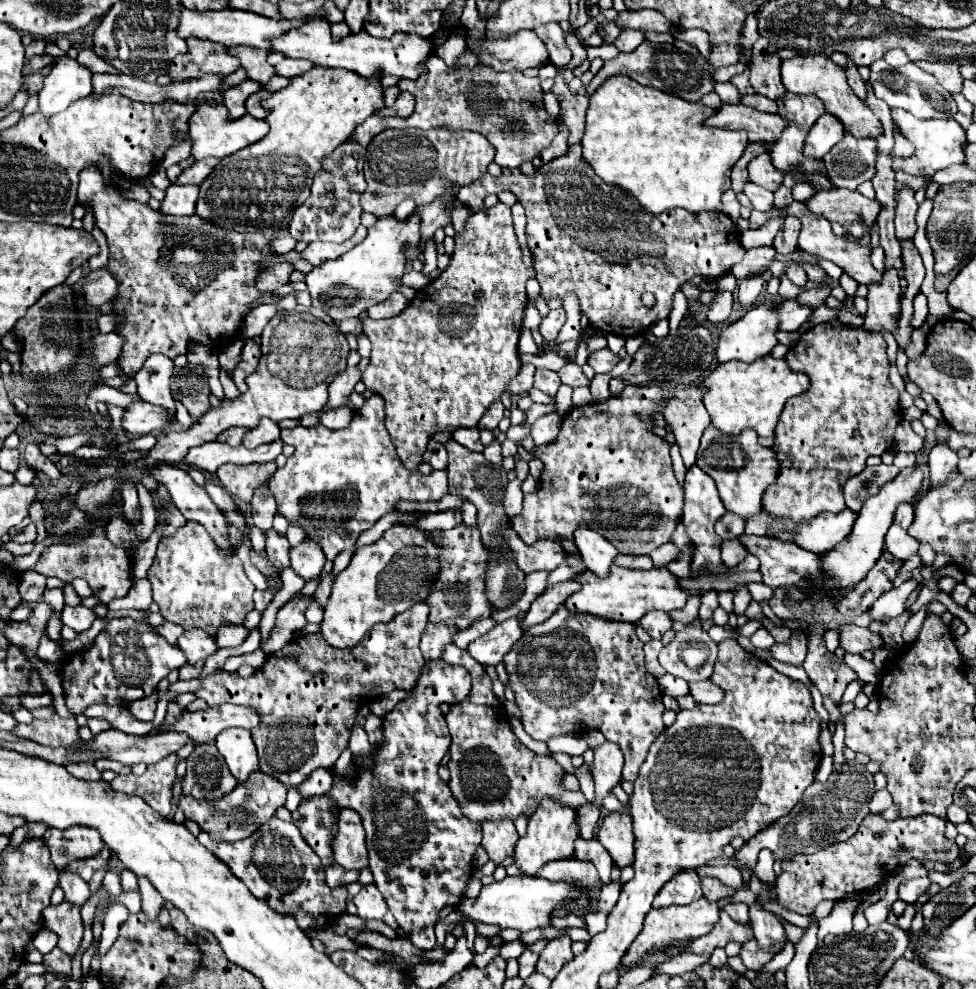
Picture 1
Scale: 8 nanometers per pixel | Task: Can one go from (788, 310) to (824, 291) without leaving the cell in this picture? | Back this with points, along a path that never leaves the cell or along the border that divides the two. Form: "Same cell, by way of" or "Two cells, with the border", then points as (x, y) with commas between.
Two cells, with the border (795, 300), (796, 302), (798, 302), (798, 304), (801, 304), (802, 306), (808, 306), (808, 308), (811, 308), (813, 310)

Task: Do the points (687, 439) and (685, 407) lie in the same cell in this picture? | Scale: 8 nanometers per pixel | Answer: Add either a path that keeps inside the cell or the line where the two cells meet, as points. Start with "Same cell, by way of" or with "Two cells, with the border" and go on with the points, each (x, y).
Same cell, by way of (688, 437)

